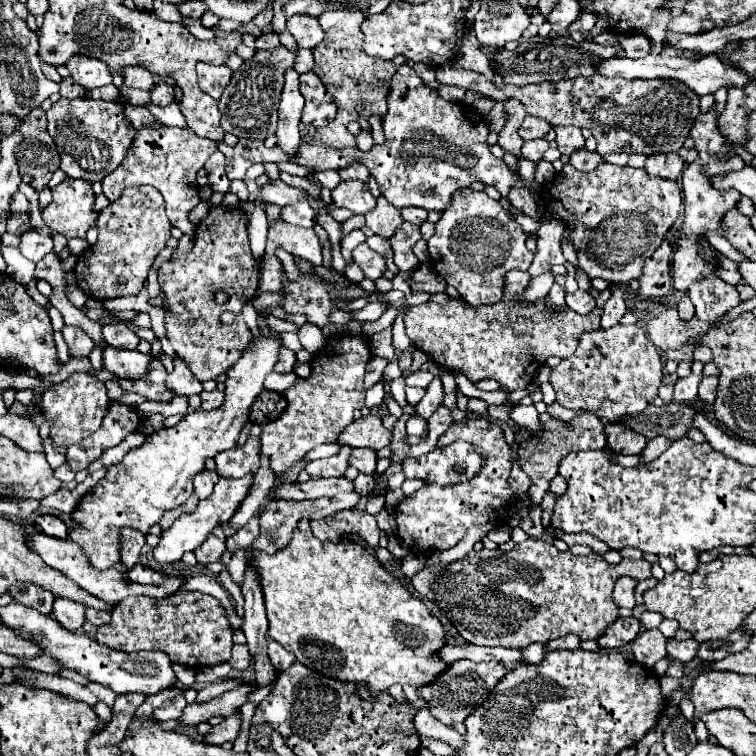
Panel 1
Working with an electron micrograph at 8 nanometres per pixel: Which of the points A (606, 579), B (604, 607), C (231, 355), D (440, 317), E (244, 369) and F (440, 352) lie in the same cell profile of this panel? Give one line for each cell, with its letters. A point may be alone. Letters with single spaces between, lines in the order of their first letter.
A B
C
D F
E

